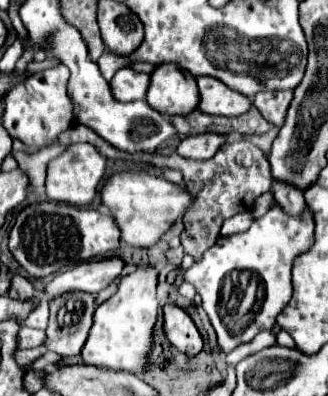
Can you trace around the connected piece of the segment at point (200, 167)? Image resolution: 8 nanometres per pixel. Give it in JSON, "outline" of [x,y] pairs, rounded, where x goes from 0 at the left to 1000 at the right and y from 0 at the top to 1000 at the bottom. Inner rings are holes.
{"outline":[[[707,356],[707,361],[683,366],[646,402],[634,402],[634,412],[561,402],[537,386],[433,391],[433,407],[470,412],[482,422],[543,427],[555,437],[567,482],[585,492],[585,513],[555,548],[567,583],[549,593],[549,604],[555,604],[561,639],[585,644],[591,659],[610,659],[622,634],[659,614],[665,583],[671,583],[671,568],[683,553],[695,553],[732,533],[768,533],[780,497],[823,482],[823,467],[829,467],[811,391],[799,376],[787,376],[762,356]]]}

